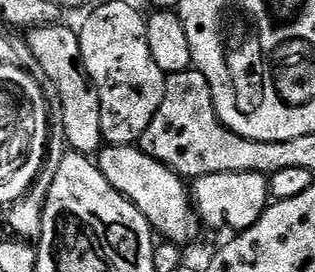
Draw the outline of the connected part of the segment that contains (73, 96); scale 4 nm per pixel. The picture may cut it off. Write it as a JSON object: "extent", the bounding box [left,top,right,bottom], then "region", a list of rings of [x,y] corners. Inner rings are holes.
{"extent":[27,25,105,156],"region":[[[64,25],[31,27],[27,31],[27,49],[36,57],[39,73],[44,73],[52,81],[52,86],[60,97],[61,110],[58,122],[66,128],[68,150],[96,156],[105,145],[98,92],[88,78],[84,64],[80,60],[79,33],[73,27],[71,30],[70,27]]]}

